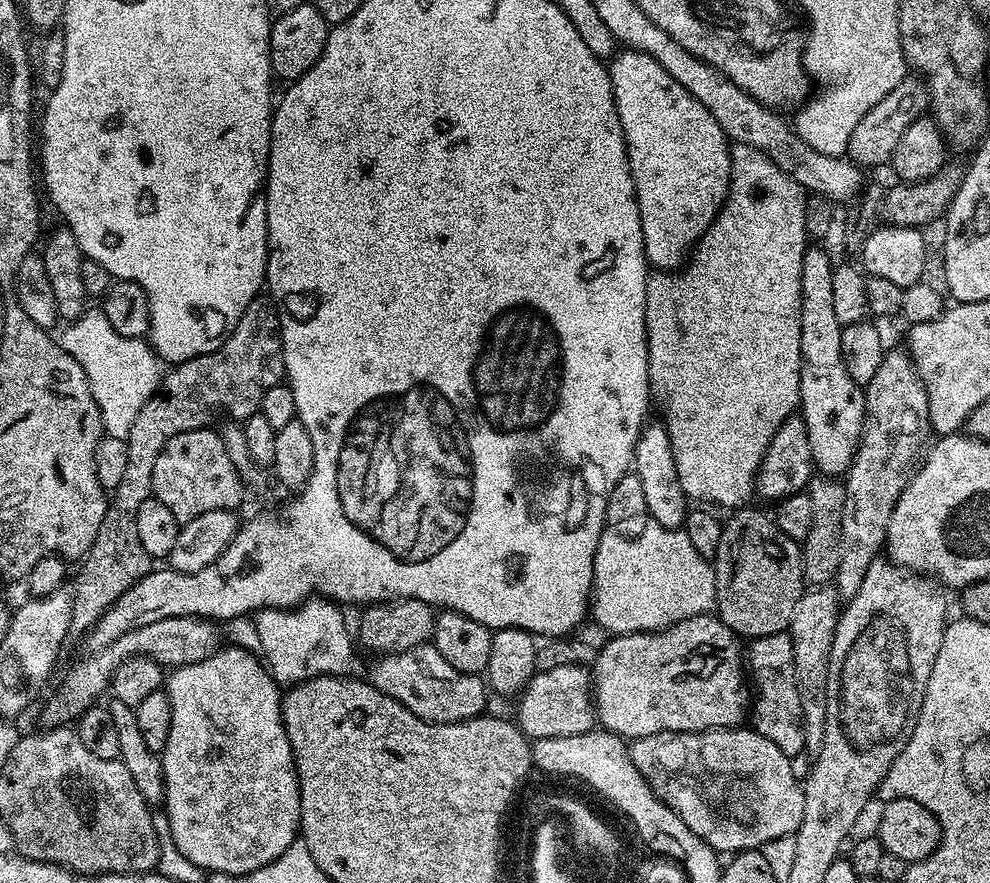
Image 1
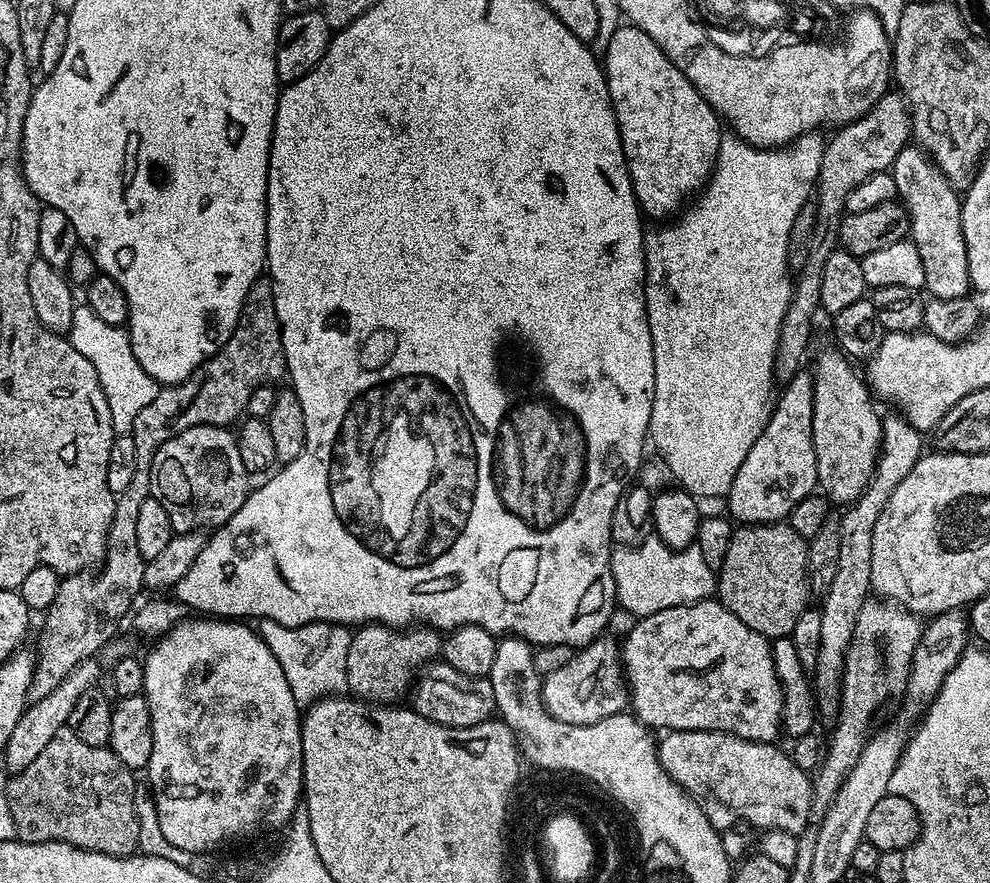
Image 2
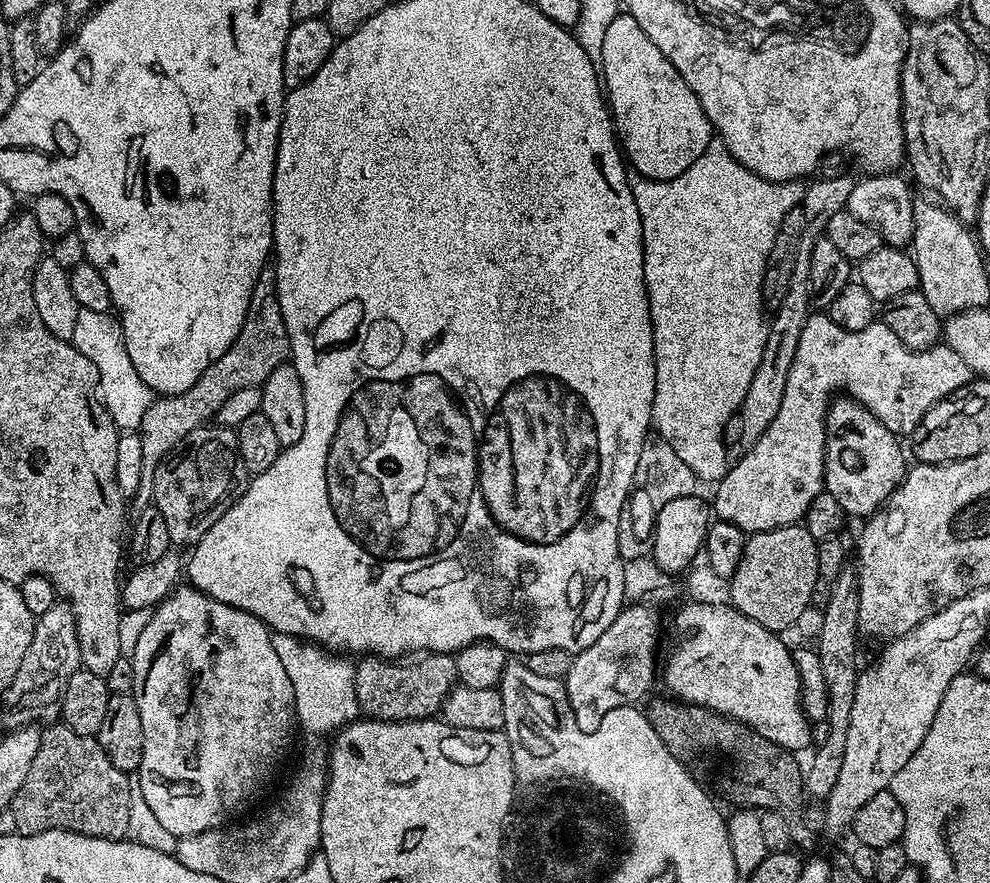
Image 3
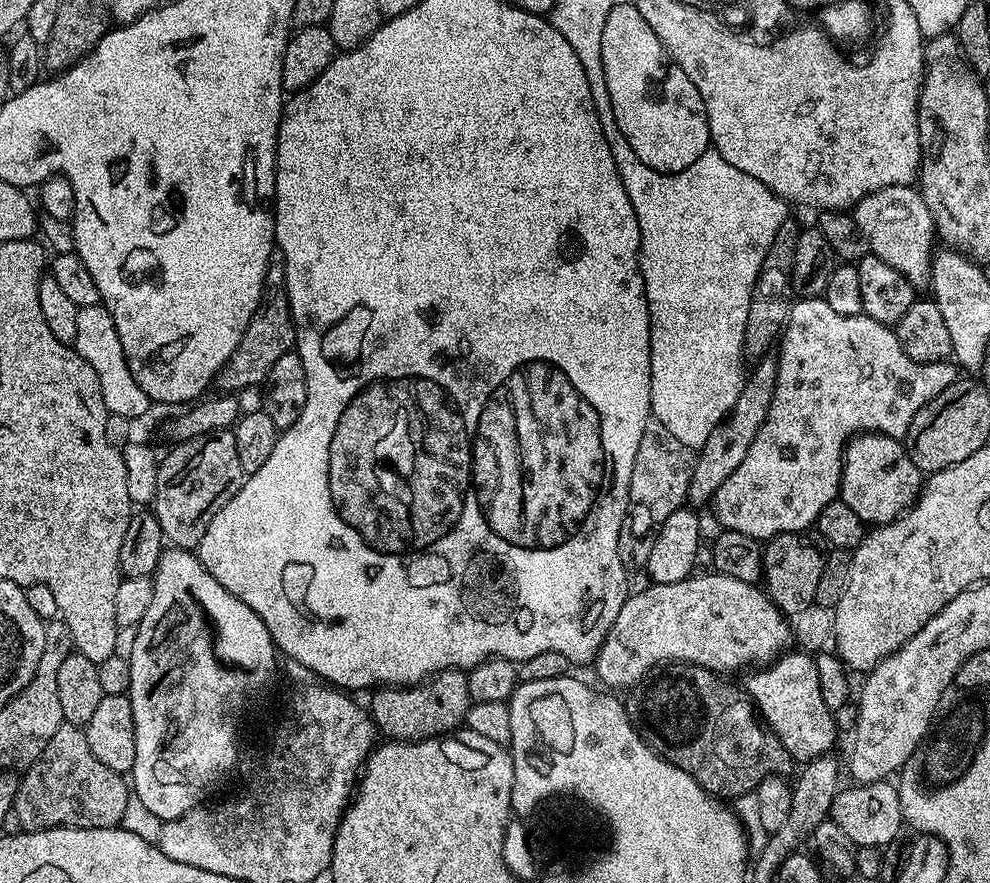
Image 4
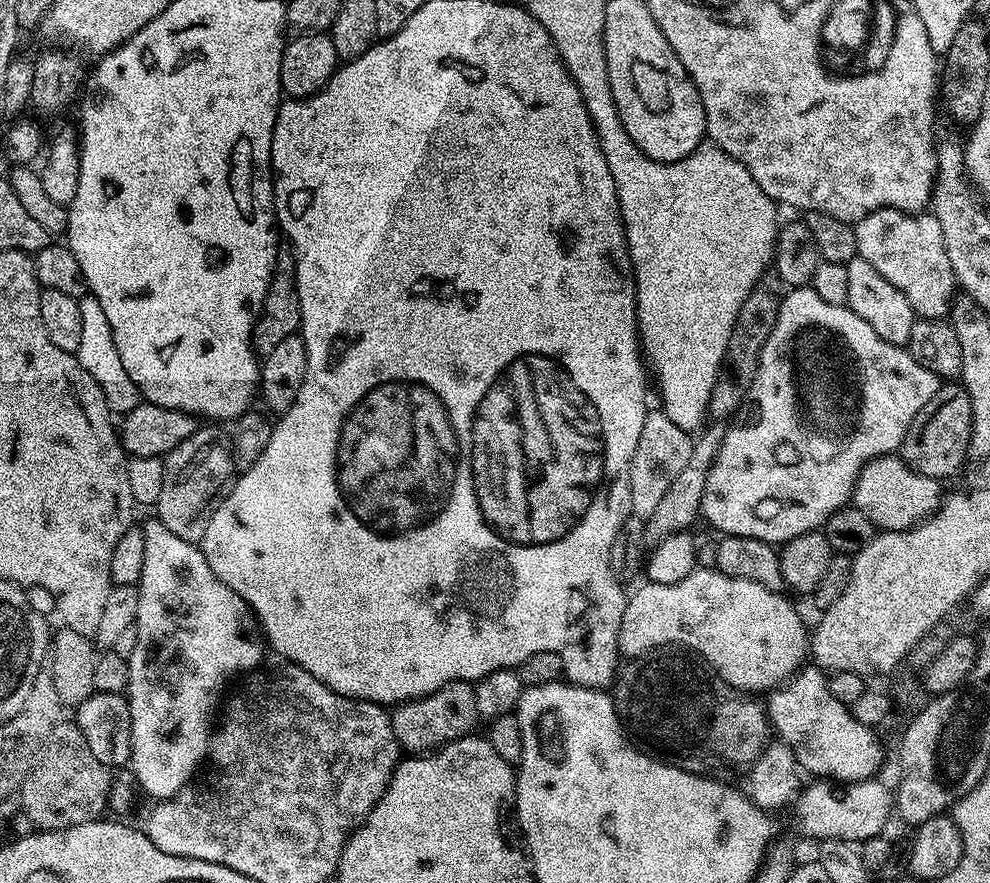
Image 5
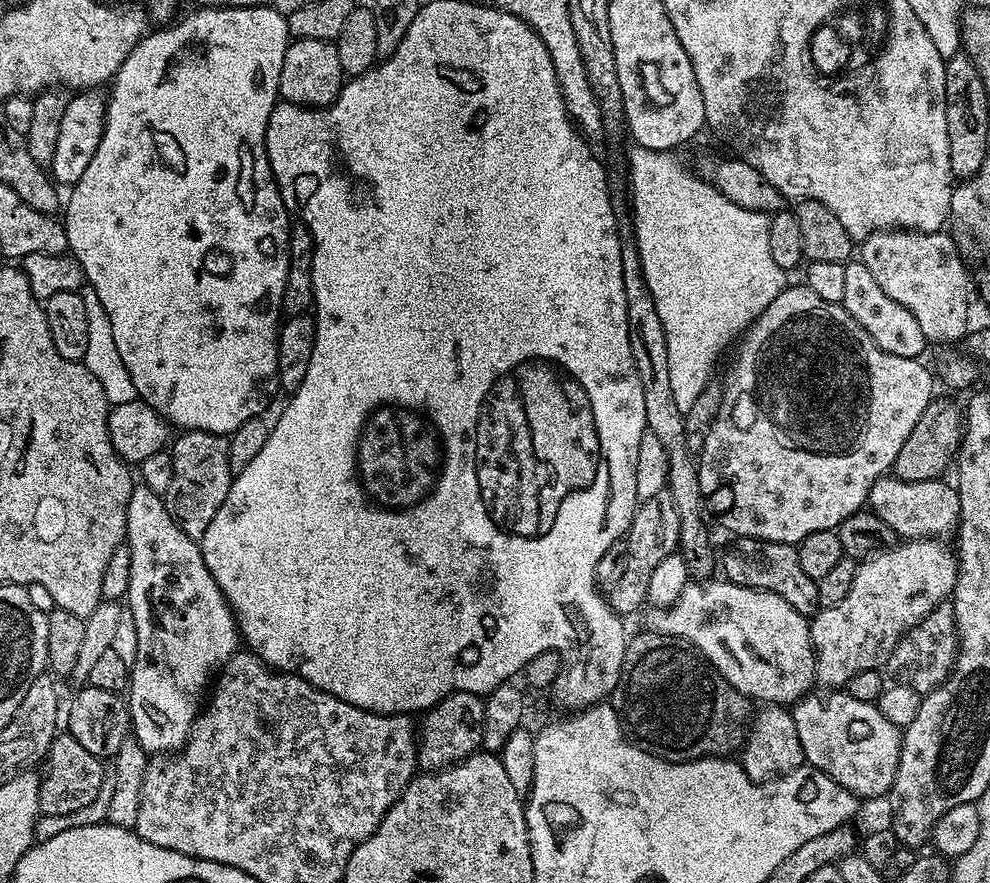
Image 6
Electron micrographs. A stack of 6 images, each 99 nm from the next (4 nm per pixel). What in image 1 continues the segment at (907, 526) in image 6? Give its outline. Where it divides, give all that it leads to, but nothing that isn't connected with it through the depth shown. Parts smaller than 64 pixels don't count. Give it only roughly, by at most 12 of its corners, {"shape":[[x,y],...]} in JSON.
{"shape":[[805,247],[800,403],[821,476],[852,465],[864,388],[846,374],[831,260]]}

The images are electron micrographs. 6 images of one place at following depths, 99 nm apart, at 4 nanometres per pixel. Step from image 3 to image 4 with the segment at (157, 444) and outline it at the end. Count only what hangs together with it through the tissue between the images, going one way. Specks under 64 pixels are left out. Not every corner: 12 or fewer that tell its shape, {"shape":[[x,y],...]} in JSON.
{"shape":[[270,254],[264,293],[220,368],[221,393],[263,385],[293,351],[284,256]]}

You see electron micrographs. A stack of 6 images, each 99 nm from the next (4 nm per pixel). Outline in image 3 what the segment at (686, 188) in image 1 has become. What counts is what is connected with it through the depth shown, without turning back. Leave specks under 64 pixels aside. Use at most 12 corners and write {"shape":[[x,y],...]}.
{"shape":[[632,16],[610,22],[602,87],[633,173],[673,180],[714,129]]}

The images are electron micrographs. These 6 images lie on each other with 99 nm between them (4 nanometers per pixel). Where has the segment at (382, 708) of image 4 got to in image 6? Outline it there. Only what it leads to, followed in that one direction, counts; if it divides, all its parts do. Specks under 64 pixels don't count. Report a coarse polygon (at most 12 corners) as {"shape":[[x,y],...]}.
{"shape":[[452,692],[423,713],[419,771],[481,751],[484,700]]}

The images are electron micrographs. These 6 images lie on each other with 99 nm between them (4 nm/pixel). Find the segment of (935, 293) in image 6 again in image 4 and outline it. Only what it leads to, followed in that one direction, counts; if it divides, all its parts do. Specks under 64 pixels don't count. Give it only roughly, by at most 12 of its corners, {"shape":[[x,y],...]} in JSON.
{"shape":[[915,187],[856,203],[871,255],[917,290],[931,281],[936,228]]}

